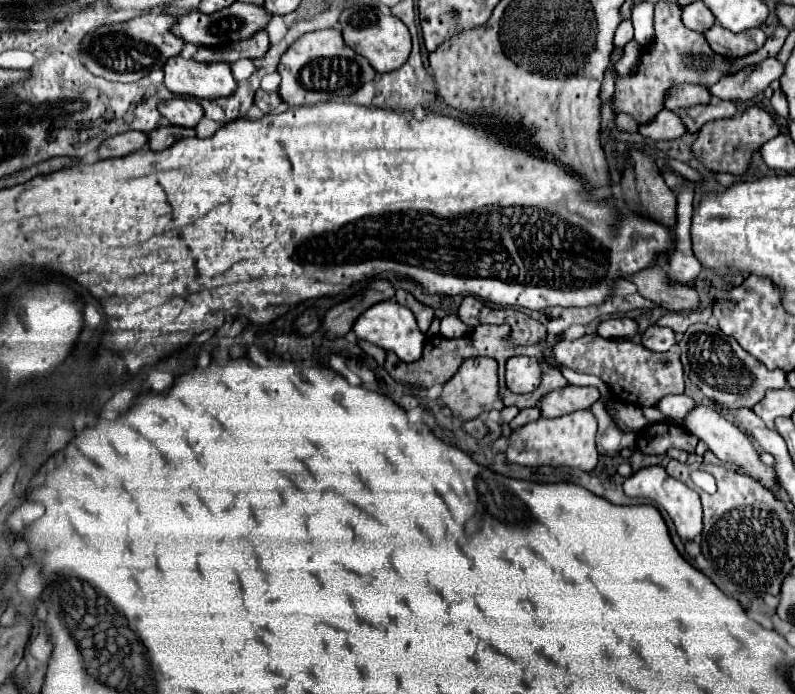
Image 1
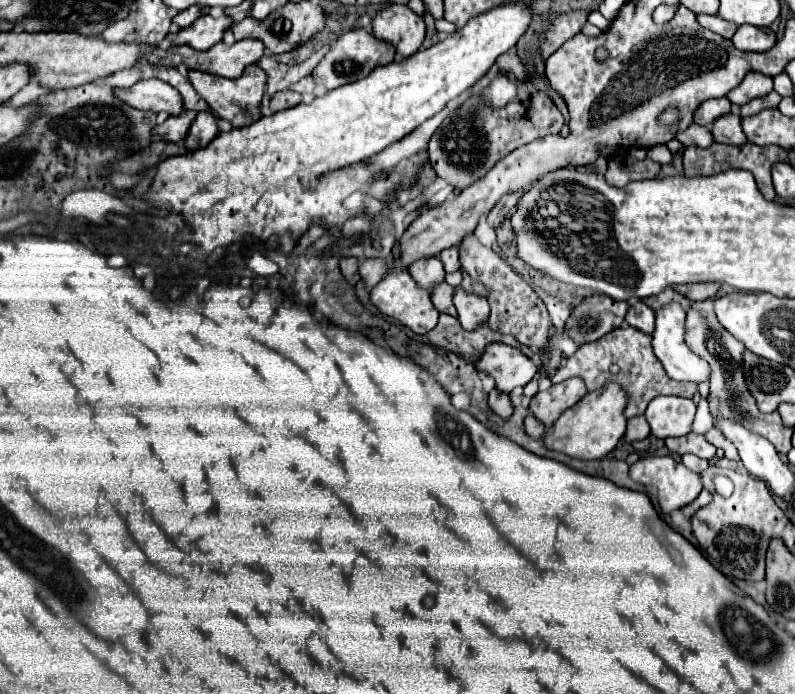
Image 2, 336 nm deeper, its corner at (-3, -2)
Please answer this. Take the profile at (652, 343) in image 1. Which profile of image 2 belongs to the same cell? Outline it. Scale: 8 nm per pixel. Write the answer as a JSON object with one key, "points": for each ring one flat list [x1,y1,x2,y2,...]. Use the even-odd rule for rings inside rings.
{"points":[[636,301,630,311,626,313,626,323,636,327,638,331,644,331,646,335,654,333,654,321,656,321,656,313,654,309,650,309,646,303]]}

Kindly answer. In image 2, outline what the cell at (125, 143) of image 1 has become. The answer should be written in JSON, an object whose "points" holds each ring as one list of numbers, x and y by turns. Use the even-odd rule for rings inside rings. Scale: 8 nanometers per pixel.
{"points":[[184,111,184,115,178,115,178,117,168,117,162,125,156,125,152,129,152,135,158,135,160,139,164,141,170,141,170,143,180,143,188,129,190,129,190,123,194,121,196,113,194,111]]}

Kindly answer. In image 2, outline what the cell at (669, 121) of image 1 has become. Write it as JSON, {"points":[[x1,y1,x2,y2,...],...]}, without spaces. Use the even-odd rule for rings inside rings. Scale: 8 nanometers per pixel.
{"points":[[692,123,692,125,690,125,688,129,684,129,684,131,678,131,678,133,676,133,676,139,678,139,684,147,688,147,688,145,710,147,710,143,714,141,712,133,710,133,706,127,696,125,696,123]]}

